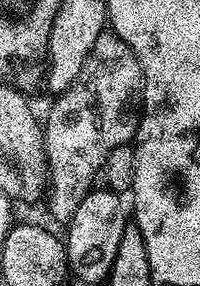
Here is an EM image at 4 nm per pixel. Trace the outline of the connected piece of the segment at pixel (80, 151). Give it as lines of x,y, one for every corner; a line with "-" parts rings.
106,32
95,40
79,76
66,90
60,91
49,110
49,115
43,118
43,133
45,135
45,155
49,165
49,214
55,221
68,224
71,216
75,216
75,208
83,204
83,200
93,189
92,176
104,167
107,156
114,148
128,146
136,139
137,126
141,123
141,112
145,96
145,77
141,71
139,60
128,44
112,32

